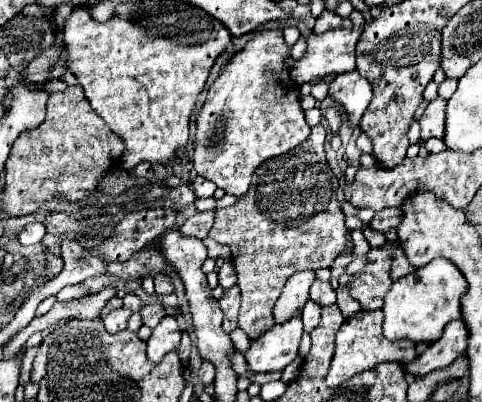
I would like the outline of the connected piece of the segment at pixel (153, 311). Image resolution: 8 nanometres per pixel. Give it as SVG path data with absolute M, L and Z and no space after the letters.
M152 304L152 306L144 306L140 310L142 316L142 324L148 328L156 328L156 324L160 322L160 318L164 318L164 306L162 304Z

